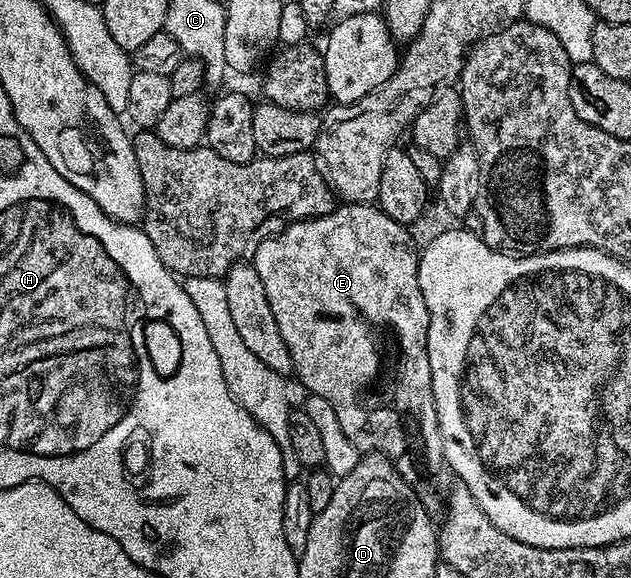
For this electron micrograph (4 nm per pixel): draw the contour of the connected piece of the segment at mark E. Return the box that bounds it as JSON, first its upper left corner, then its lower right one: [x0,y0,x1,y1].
[251,202,451,518]

